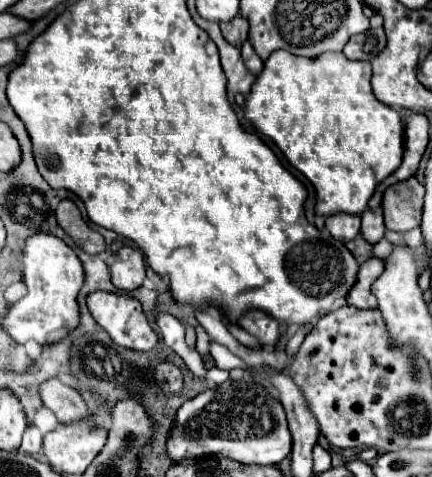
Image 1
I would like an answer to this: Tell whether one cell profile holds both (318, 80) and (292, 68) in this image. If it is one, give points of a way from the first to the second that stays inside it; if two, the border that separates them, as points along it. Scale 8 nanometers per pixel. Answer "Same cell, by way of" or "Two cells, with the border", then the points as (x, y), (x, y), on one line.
Same cell, by way of (318, 77)

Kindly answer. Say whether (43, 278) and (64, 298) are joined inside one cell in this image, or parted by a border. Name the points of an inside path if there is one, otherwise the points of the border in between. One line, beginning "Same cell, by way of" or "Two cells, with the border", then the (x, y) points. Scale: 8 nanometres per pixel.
Same cell, by way of (58, 285)

